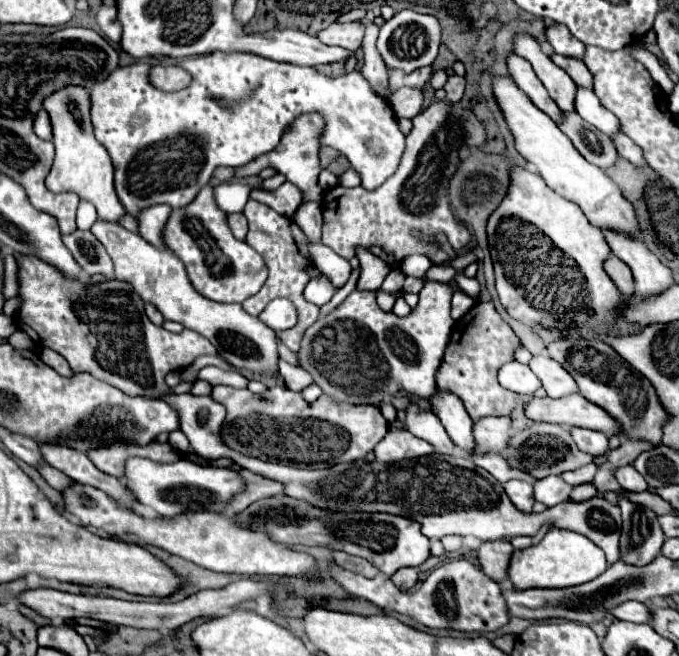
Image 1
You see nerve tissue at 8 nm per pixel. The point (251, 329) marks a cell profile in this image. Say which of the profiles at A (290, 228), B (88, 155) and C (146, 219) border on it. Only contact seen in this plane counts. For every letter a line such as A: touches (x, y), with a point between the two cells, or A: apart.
A: touches (247, 312)
B: touches (108, 220)
C: touches (150, 243)

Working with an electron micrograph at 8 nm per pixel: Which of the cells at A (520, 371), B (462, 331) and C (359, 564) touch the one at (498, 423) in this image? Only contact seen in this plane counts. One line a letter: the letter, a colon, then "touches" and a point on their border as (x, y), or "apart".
A: apart
B: touches (491, 415)
C: apart

